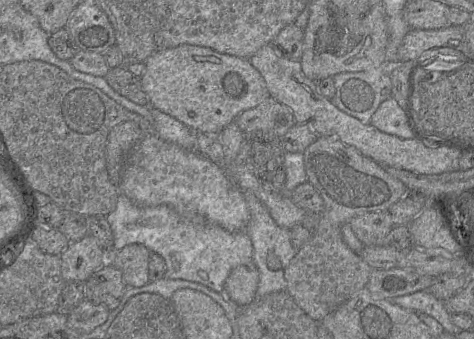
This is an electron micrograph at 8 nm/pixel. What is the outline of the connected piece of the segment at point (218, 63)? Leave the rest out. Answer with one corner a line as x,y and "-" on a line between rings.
182,44
167,49
157,49
144,62
145,72
140,77
150,106
174,117
195,132
218,135
244,110
251,109
270,96
261,74
248,59
222,54
207,47

